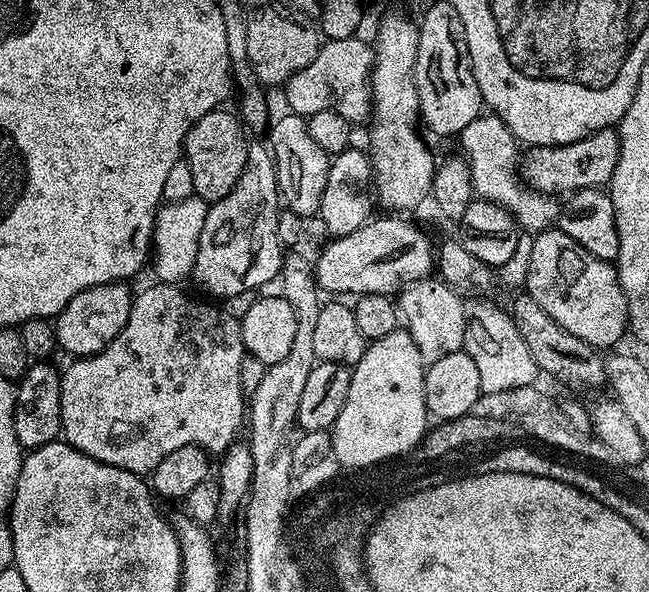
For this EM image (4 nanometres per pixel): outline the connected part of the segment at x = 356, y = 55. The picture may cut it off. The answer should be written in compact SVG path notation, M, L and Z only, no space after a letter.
M356 36L341 40L325 39L318 54L306 70L298 70L283 85L282 92L288 99L289 113L309 117L318 114L318 110L334 110L342 114L353 125L369 119L372 110L372 57L373 49L364 40Z

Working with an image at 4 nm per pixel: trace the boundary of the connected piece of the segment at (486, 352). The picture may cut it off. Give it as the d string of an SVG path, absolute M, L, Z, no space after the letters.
M492 304L471 305L470 316L478 327L484 331L488 344L467 345L467 352L474 358L474 366L478 366L481 393L497 392L498 390L527 389L538 377L538 369L526 342L516 329L516 322L507 311L495 308Z

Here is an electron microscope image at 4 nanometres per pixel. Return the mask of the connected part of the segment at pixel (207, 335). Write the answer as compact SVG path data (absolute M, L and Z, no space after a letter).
M153 282L149 288L137 291L132 298L130 306L130 318L126 318L126 326L104 347L104 351L97 356L85 356L71 361L68 369L63 369L60 377L61 384L61 429L62 436L69 444L73 444L80 452L84 452L90 460L101 460L110 468L125 468L137 474L151 473L153 468L162 462L165 452L178 450L178 446L190 446L196 444L209 454L223 454L224 451L237 443L240 427L246 424L246 393L242 390L242 382L238 382L238 366L246 355L244 339L240 329L240 321L231 315L223 307L215 308L207 299L195 300L187 296L180 286L175 283Z

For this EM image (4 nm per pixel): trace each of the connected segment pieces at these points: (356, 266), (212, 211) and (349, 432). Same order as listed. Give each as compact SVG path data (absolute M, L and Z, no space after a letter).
M384 214L384 217L373 218L368 221L367 224L363 224L358 230L354 230L354 234L346 234L345 236L337 236L327 241L329 244L325 246L320 252L320 257L314 260L314 275L316 277L316 283L320 285L321 289L325 293L328 292L341 292L342 295L349 297L365 296L366 294L382 294L383 296L392 296L393 294L399 294L404 291L410 284L416 284L419 280L429 279L434 272L434 244L428 241L428 236L419 228L416 224L411 224L408 218L397 218L392 214Z
M249 143L242 177L230 194L209 205L201 232L192 278L206 292L205 295L229 300L238 295L251 293L254 288L260 288L263 284L270 283L275 276L277 279L281 275L282 245L276 233L276 223L280 217L278 207L276 208L279 195L280 188L276 185L276 161L272 158L271 147L267 143Z
M406 330L386 334L365 347L359 364L352 368L352 388L331 429L336 462L341 469L372 468L376 460L392 460L424 439L424 374L426 361Z

